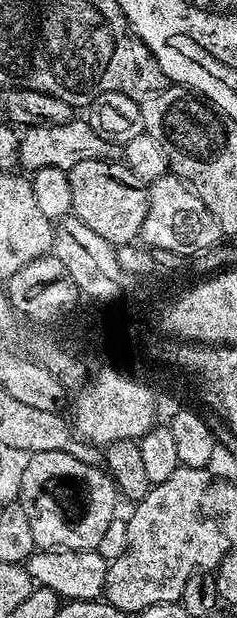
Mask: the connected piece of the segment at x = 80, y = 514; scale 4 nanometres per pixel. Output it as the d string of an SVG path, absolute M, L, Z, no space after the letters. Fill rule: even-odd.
M53 474L37 486L19 486L19 501L31 524L33 544L37 550L95 550L103 532L118 517L119 491L112 477L107 484L89 484L79 474Z

